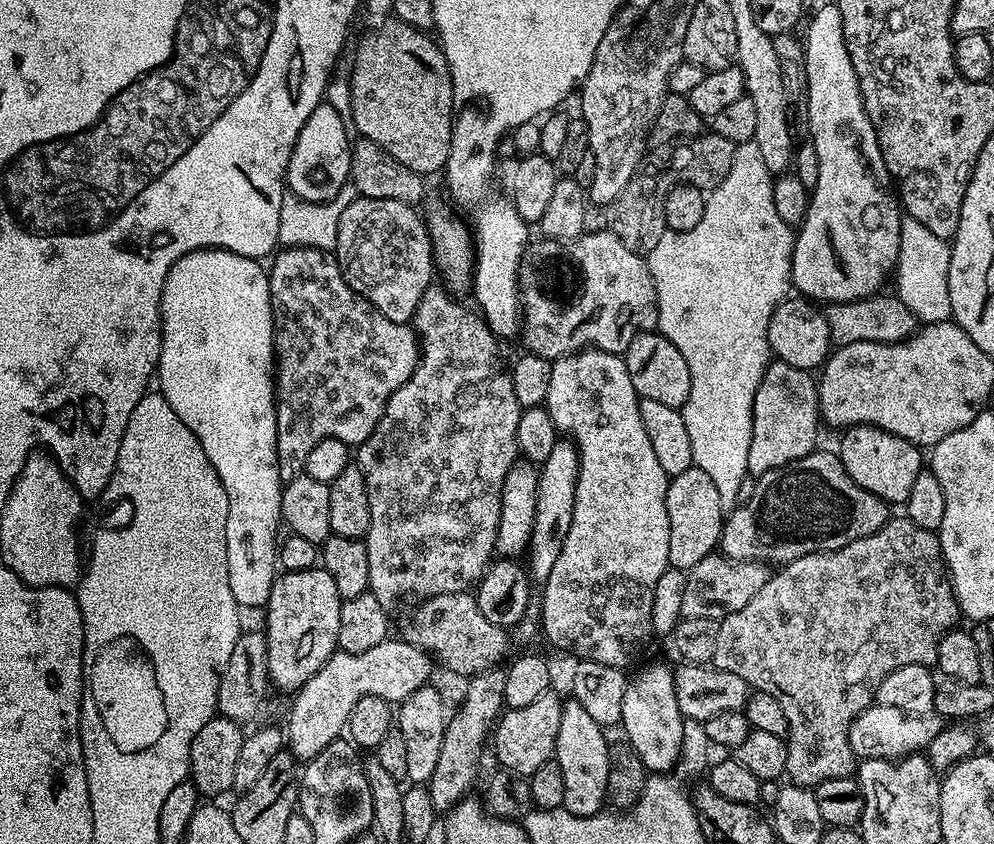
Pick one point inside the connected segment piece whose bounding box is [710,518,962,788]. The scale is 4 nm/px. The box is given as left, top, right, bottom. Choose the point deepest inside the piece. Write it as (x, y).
(819, 637)

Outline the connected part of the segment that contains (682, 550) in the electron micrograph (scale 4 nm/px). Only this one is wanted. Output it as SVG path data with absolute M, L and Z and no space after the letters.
M693 466L669 479L666 490L666 514L670 514L668 562L671 567L681 570L693 568L698 566L698 562L702 562L702 558L717 551L726 513L722 510L718 489L714 487L714 481L706 475L706 470Z

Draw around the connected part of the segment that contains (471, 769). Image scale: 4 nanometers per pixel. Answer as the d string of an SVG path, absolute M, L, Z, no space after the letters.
M500 670L479 672L467 681L464 688L464 697L460 700L460 709L449 715L446 720L442 750L438 754L438 766L434 766L434 774L427 782L427 790L431 801L438 812L447 812L462 800L476 775L480 772L480 759L484 756L484 743L489 743L496 727L496 721L502 715L504 708L504 691L506 678Z

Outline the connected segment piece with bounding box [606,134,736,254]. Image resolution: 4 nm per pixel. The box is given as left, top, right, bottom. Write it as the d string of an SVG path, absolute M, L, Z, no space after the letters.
M701 134L687 142L657 147L645 155L638 171L626 182L626 190L607 205L607 231L614 233L626 245L626 250L647 254L658 246L658 238L666 231L664 203L666 194L676 184L693 184L705 190L717 188L730 174L734 162L735 144L715 134Z

